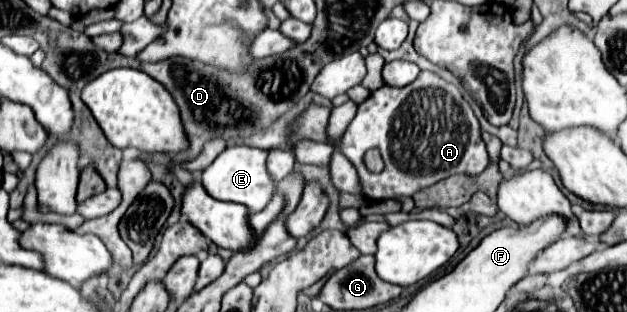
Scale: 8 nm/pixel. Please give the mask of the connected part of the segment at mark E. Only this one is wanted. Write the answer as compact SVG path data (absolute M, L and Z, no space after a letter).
M249 145L227 147L203 171L203 187L211 197L215 197L219 201L241 203L251 213L261 211L261 207L265 207L265 203L269 203L269 199L275 193L275 183L273 183L273 179L269 179L265 159L267 159L267 151L263 151L263 149L255 149L255 147L249 147Z

